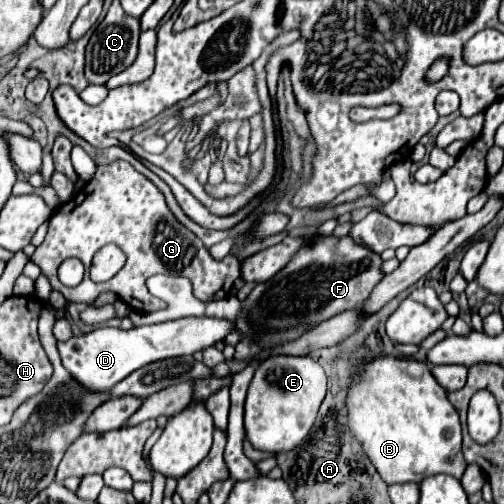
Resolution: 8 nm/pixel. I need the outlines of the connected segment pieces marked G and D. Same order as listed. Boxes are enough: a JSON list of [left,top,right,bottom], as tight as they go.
[[32,160,240,312],[58,318,236,390]]

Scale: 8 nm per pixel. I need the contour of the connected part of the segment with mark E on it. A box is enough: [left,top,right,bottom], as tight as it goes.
[244,356,326,454]

